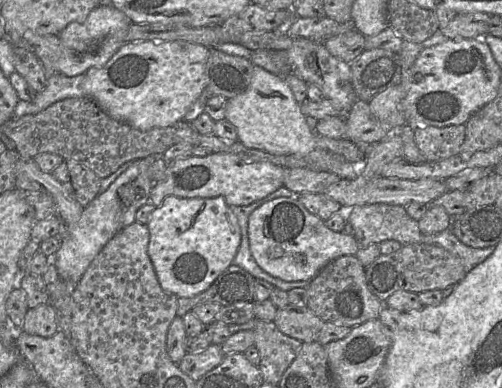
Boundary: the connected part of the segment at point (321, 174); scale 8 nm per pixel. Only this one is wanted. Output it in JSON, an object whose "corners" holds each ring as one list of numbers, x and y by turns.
{"corners":[[285,168,283,186,295,194,303,192,323,193,341,178,327,171,314,171,306,168]]}

